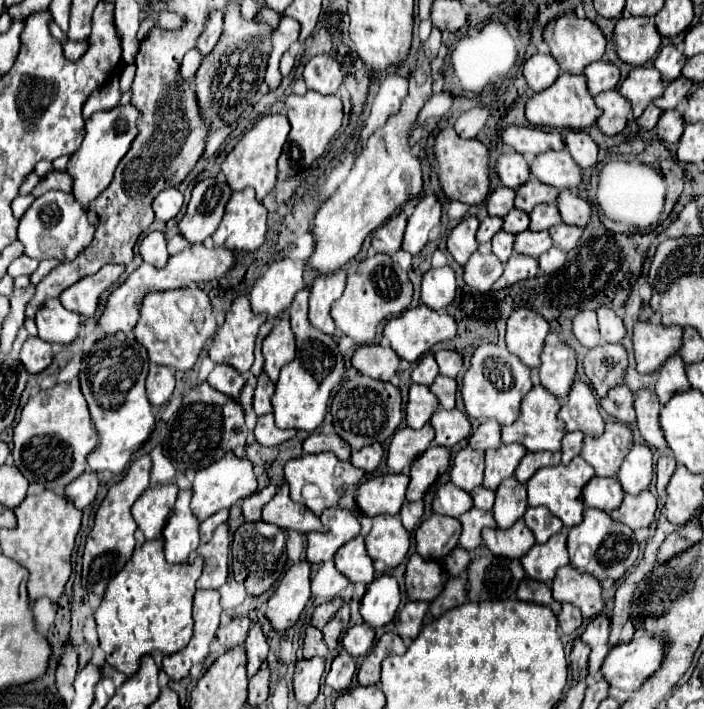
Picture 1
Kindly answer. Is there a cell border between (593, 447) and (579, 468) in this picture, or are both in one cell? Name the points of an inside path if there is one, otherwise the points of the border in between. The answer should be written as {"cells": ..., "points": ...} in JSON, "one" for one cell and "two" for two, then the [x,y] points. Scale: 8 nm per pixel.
{"cells":"two","points":[[581,455],[582,458],[584,458],[584,460],[586,460],[586,462],[588,462],[588,464],[592,466],[592,468],[594,468],[595,475]]}

